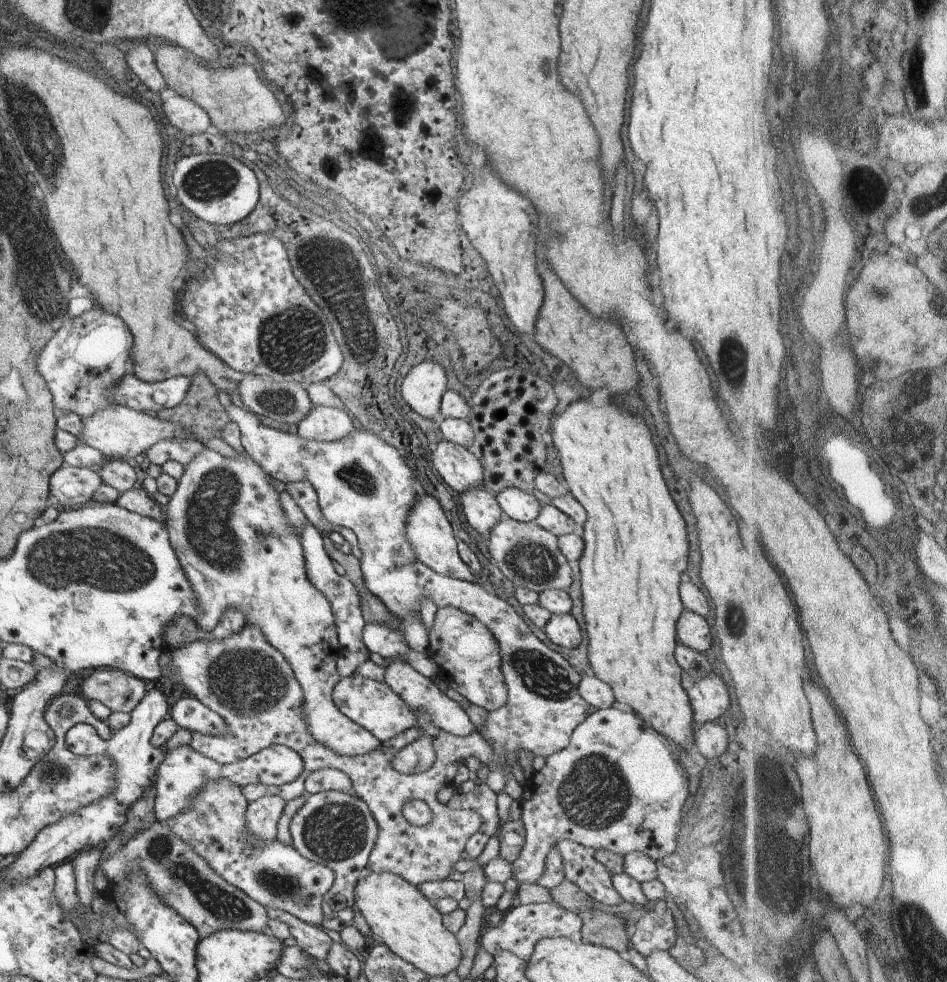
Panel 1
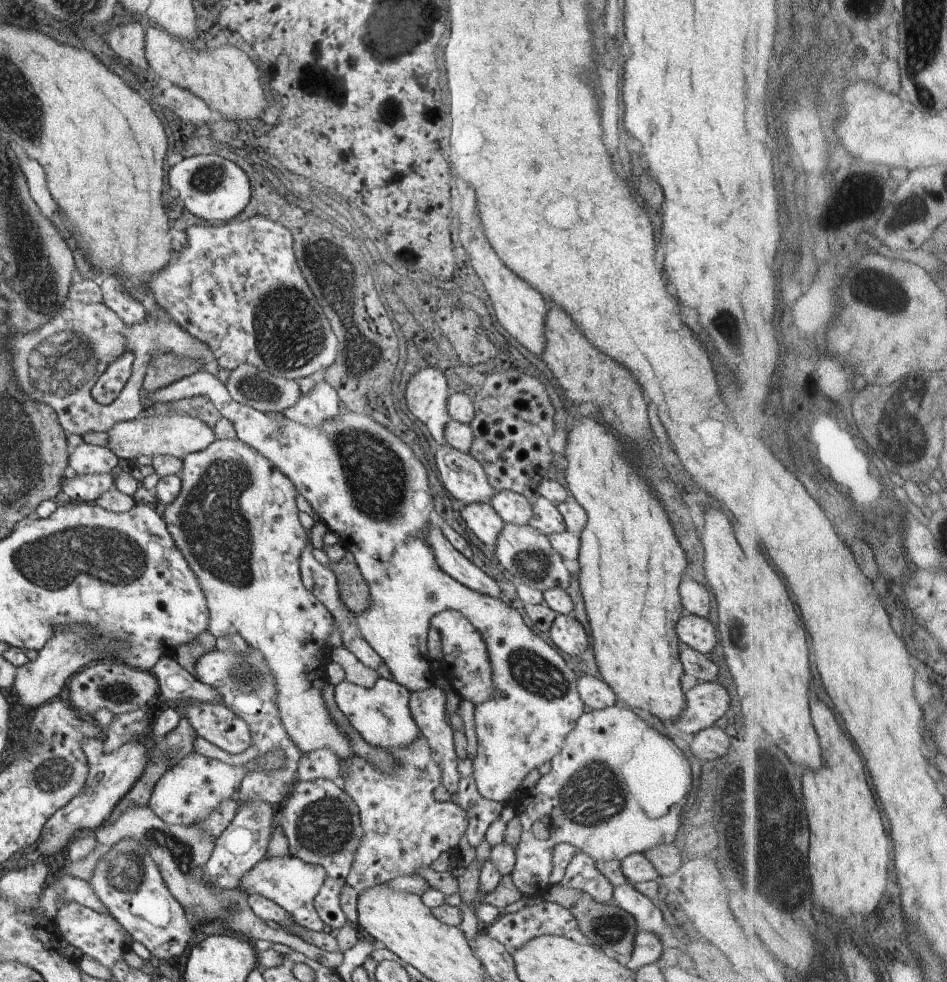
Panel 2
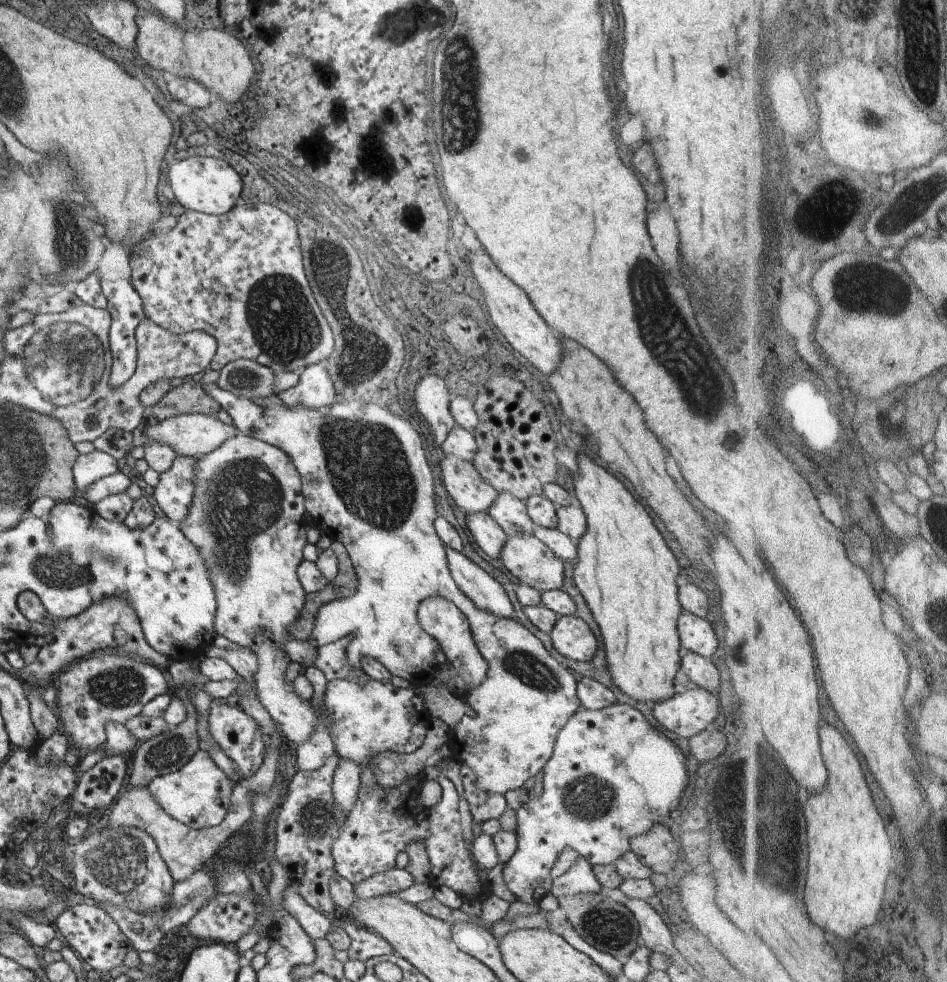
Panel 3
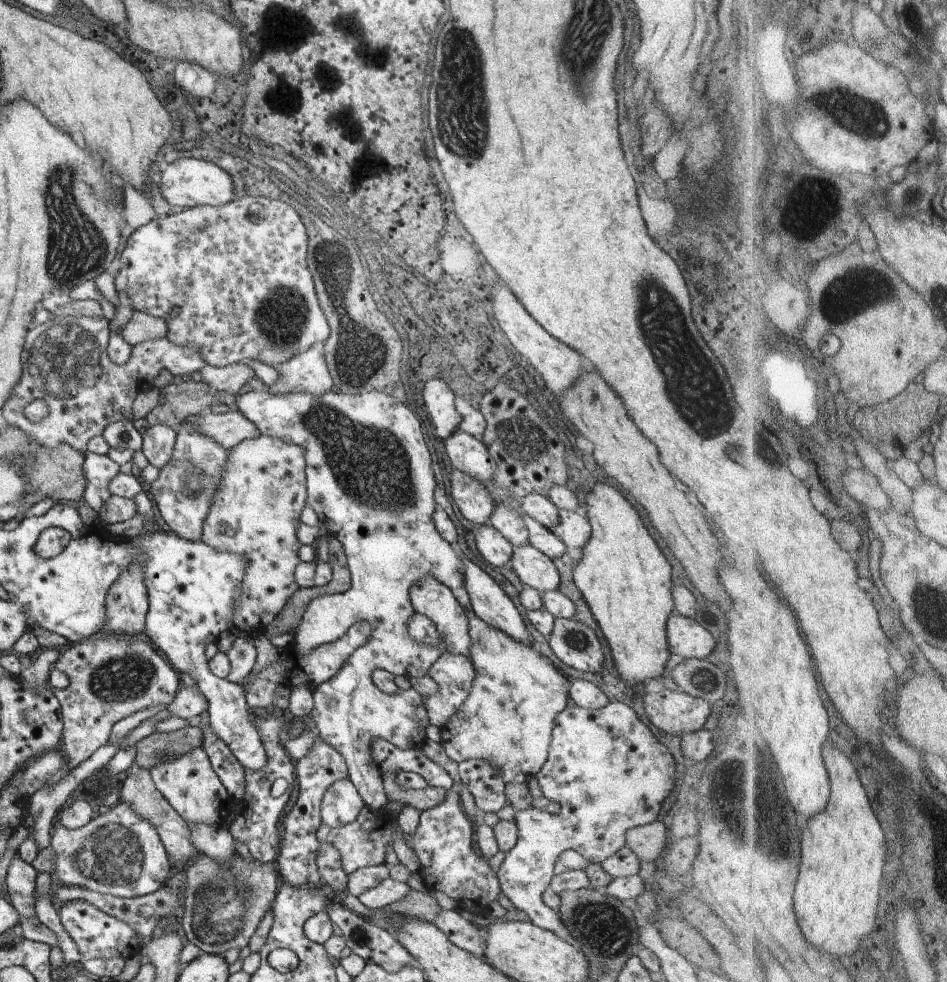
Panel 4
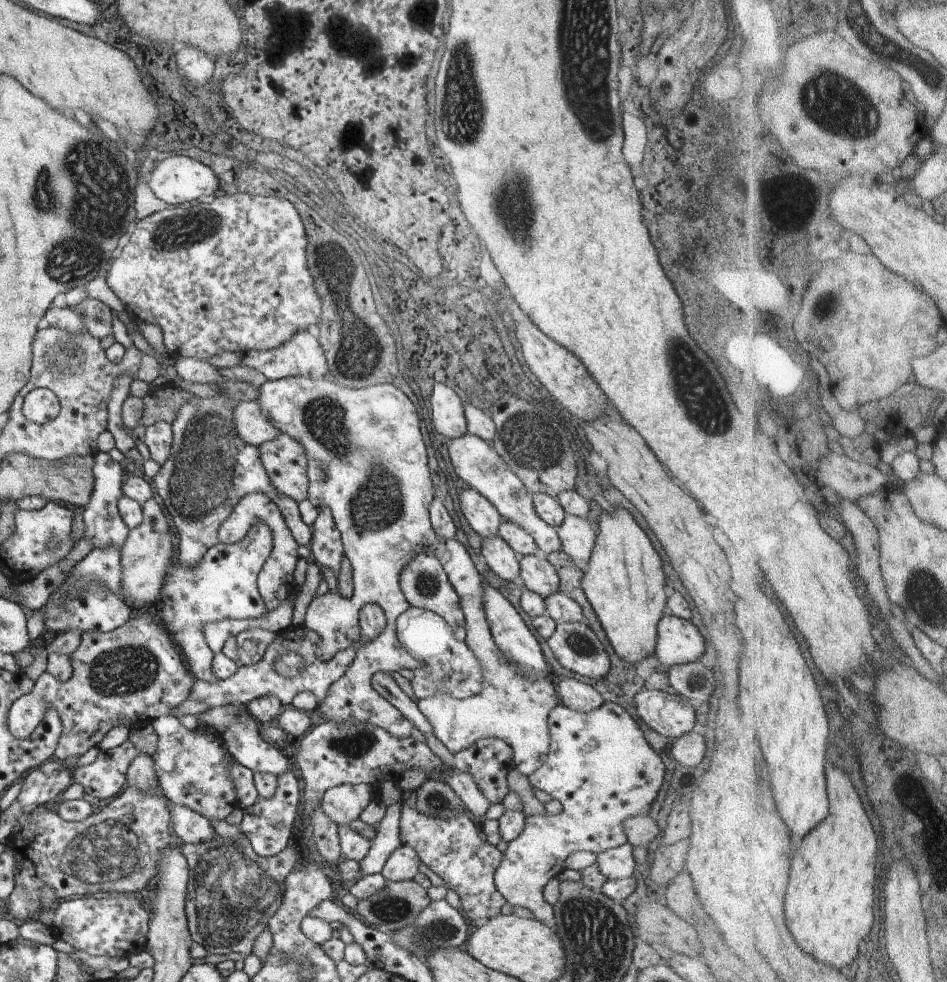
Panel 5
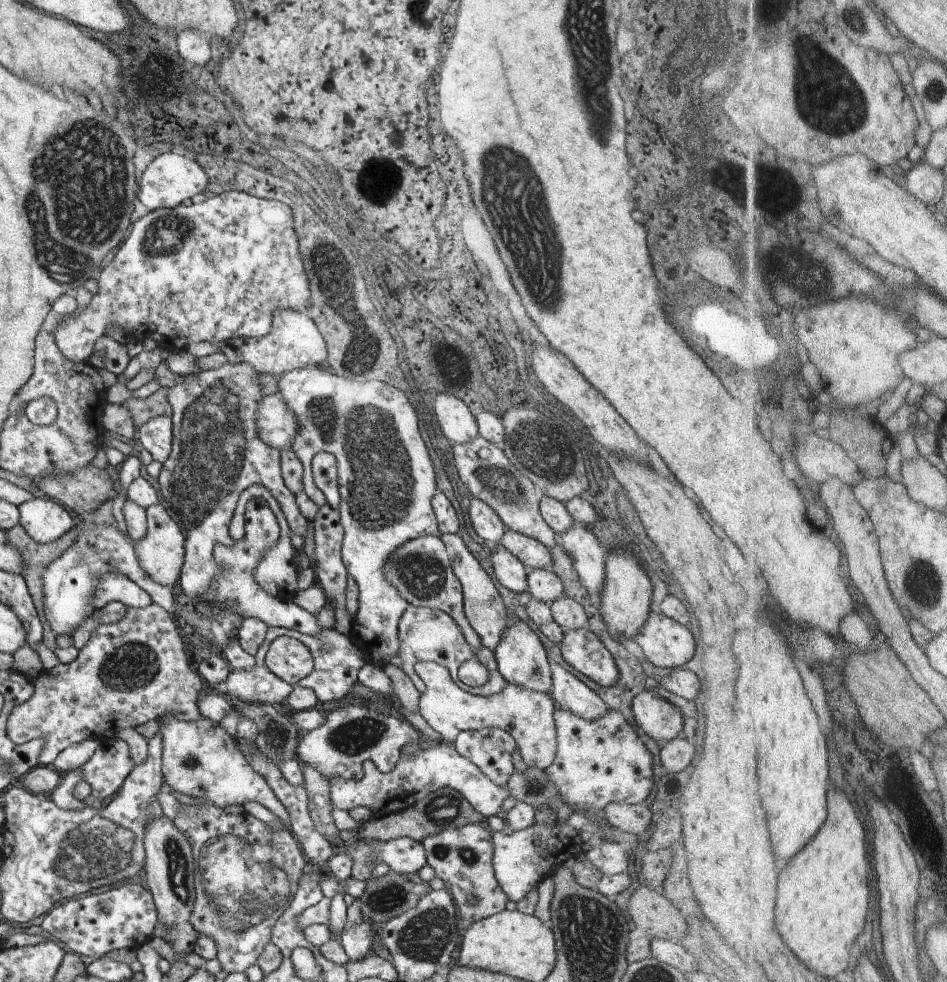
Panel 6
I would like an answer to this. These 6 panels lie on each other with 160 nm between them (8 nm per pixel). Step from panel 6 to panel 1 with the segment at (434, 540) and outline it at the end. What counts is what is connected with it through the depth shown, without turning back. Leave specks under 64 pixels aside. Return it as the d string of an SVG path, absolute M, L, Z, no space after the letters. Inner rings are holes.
M452 606L439 608L429 633L429 653L439 669L444 671L448 686L471 704L487 712L506 704L507 690L498 642L480 620Z

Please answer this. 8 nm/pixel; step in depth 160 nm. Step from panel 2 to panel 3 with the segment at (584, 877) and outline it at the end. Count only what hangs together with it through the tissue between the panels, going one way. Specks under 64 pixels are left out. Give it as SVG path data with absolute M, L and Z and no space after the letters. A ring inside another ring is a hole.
M579 857L568 871L553 879L551 893L558 898L563 895L601 893L601 890L591 865Z

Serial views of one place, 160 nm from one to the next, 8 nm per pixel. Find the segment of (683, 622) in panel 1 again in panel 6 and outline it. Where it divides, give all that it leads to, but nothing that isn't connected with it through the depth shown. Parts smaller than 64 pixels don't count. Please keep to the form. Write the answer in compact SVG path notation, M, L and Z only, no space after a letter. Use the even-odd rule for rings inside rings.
M651 612L634 639L654 666L675 669L690 662L696 652L690 629L662 613Z

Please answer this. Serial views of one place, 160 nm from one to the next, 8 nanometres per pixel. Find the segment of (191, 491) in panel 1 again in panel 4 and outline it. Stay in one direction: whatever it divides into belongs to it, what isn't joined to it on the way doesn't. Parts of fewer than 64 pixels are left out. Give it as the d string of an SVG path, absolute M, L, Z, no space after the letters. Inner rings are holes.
M259 435L240 442L228 452L217 496L204 520L201 542L215 550L242 554L248 560L240 584L243 596L228 628L237 638L272 624L300 588L295 580L295 569L301 562L296 528L307 505L306 480L304 448L280 438Z

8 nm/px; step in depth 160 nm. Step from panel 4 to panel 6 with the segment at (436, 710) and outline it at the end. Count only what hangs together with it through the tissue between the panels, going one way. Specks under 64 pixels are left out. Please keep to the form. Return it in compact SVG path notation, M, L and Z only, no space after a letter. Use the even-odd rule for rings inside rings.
M409 604L404 614L400 617L398 628L401 641L400 652L397 658L402 658L404 664L401 666L401 669L410 677L410 680L412 680L420 694L424 693L427 689L422 679L414 671L414 664L422 662L422 659L428 659L428 661L431 659L432 662L437 662L440 666L448 668L452 680L458 685L458 688L464 690L464 692L470 692L470 694L480 696L493 695L500 692L500 689L508 684L507 680L498 670L496 659L478 660L479 663L482 663L488 669L488 680L482 686L469 687L458 678L458 669L468 661L468 658L474 656L474 650L472 650L472 645L469 645L465 639L458 623L444 611L433 610L430 607L415 607Z

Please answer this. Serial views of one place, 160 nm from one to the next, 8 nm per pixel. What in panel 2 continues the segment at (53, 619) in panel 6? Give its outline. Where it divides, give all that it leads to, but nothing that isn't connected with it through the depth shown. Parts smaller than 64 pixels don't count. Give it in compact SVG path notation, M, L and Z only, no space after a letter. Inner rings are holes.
M83 443L69 455L67 462L69 473L91 475L109 473L118 466L118 459L108 447Z

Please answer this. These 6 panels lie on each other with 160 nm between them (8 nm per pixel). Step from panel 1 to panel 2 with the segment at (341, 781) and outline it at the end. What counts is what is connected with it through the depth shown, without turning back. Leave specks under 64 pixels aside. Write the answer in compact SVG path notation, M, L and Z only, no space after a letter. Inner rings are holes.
M330 748L305 752L298 764L297 779L303 782L324 780L340 781L340 760Z

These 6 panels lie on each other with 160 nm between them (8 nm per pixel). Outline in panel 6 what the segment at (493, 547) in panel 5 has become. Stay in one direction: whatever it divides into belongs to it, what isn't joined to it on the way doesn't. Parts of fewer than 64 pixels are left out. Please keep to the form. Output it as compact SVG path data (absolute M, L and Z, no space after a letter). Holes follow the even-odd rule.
M498 544L495 551L490 552L496 578L514 593L527 590L527 573L519 558L516 558L505 546Z

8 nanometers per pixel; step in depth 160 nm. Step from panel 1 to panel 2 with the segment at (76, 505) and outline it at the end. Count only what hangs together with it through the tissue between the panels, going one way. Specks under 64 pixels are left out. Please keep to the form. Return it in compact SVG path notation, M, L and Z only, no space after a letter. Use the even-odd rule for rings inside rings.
M109 473L73 474L61 478L61 490L74 503L94 503L112 485L114 478Z

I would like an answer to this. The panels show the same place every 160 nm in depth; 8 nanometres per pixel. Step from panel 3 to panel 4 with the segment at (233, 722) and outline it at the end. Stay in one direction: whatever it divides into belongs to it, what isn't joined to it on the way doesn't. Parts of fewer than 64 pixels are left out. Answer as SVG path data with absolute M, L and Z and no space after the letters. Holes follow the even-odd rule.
M279 713L278 716L264 718L252 714L249 718L254 722L259 738L264 744L264 750L268 756L268 764L262 770L248 770L246 772L246 796L244 800L236 804L238 814L234 820L229 822L231 836L246 845L254 862L272 863L274 857L279 854L280 841L282 836L280 817L284 815L284 807L288 804L294 786L295 768L292 760L286 754L282 744L285 731L289 730L288 725L295 720L287 713Z

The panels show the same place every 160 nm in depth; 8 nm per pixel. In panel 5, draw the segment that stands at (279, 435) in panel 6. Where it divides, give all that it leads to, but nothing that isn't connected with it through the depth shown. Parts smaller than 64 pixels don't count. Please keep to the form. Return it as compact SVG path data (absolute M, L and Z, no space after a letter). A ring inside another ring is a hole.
M257 400L236 403L231 414L237 435L249 445L259 447L280 434L270 418L261 414Z

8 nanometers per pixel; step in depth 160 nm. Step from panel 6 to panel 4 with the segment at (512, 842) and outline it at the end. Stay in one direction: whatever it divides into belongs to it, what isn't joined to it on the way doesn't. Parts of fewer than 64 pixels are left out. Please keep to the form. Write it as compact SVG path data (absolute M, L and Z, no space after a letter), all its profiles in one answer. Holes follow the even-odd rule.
M610 700L610 702L607 706L604 706L603 708L600 708L600 709L584 709L584 708L578 707L574 703L570 702L569 706L567 708L564 708L564 710L562 710L562 712L560 712L560 714L558 714L558 716L556 716L556 719L554 720L554 728L552 728L552 733L551 733L551 742L550 742L550 749L548 752L548 759L546 760L546 763L544 764L544 766L542 766L542 769L538 772L538 776L536 776L535 778L542 778L542 780L539 781L540 792L543 792L544 794L546 794L546 796L548 796L548 800L552 800L552 798L556 798L556 796L558 796L558 798L560 798L560 800L558 800L558 804L560 804L560 806L562 806L562 808L566 808L566 806L568 806L568 818L566 818L566 816L564 816L564 814L548 814L548 812L544 812L542 810L538 810L535 808L518 811L515 816L515 821L514 821L516 824L517 830L518 830L517 844L516 844L515 848L512 848L512 851L506 853L506 858L504 858L504 862L502 862L502 865L500 866L500 870L498 870L498 872L497 872L497 878L498 878L498 881L500 884L501 892L503 892L504 896L506 896L508 898L508 900L510 902L512 902L512 904L514 905L516 910L520 910L520 912L524 912L524 914L526 914L526 916L528 916L528 918L530 919L530 923L532 923L535 926L538 926L539 928L547 929L547 930L550 930L551 932L554 932L560 938L560 940L564 940L564 942L566 942L567 944L572 944L572 946L574 946L574 948L579 949L580 942L578 942L578 940L576 940L576 938L573 938L572 934L570 934L570 931L568 931L568 928L566 928L566 926L564 926L564 924L562 924L562 920L560 920L560 918L558 918L558 913L554 912L554 910L552 910L552 908L548 908L548 906L546 906L546 904L544 904L544 901L543 901L544 891L549 887L550 882L552 881L552 878L555 876L554 868L555 868L557 859L558 859L558 856L560 856L560 854L562 854L562 852L566 852L566 850L573 849L573 850L576 850L579 854L582 854L583 858L590 860L590 863L600 863L601 864L602 862L604 862L604 860L606 860L606 858L609 858L610 856L612 856L612 854L616 854L616 852L618 852L618 850L625 848L626 847L625 846L625 835L626 835L626 832L628 832L628 830L630 830L630 828L635 828L636 826L643 826L643 825L655 822L660 819L660 818L658 818L658 814L662 814L662 812L660 812L660 810L662 810L662 800L666 800L666 798L668 798L668 796L670 796L670 792L672 792L672 788L674 788L674 784L676 784L676 762L674 762L674 756L672 756L670 750L668 750L668 748L666 748L666 746L660 744L660 740L658 740L658 738L656 738L656 736L654 736L654 734L652 734L652 732L650 731L650 728L648 728L648 726L646 726L646 724L644 724L644 722L642 722L642 720L640 720L640 718L638 718L638 716L636 715L636 712L630 706L626 706L626 704L624 704L624 702L617 702L615 700ZM554 786L568 786L568 792L560 792L560 790L558 790L558 792L554 792ZM574 796L576 796L576 798L578 798L578 796L580 796L580 798L582 798L582 800L586 800L586 808L572 808L572 801L574 801Z

